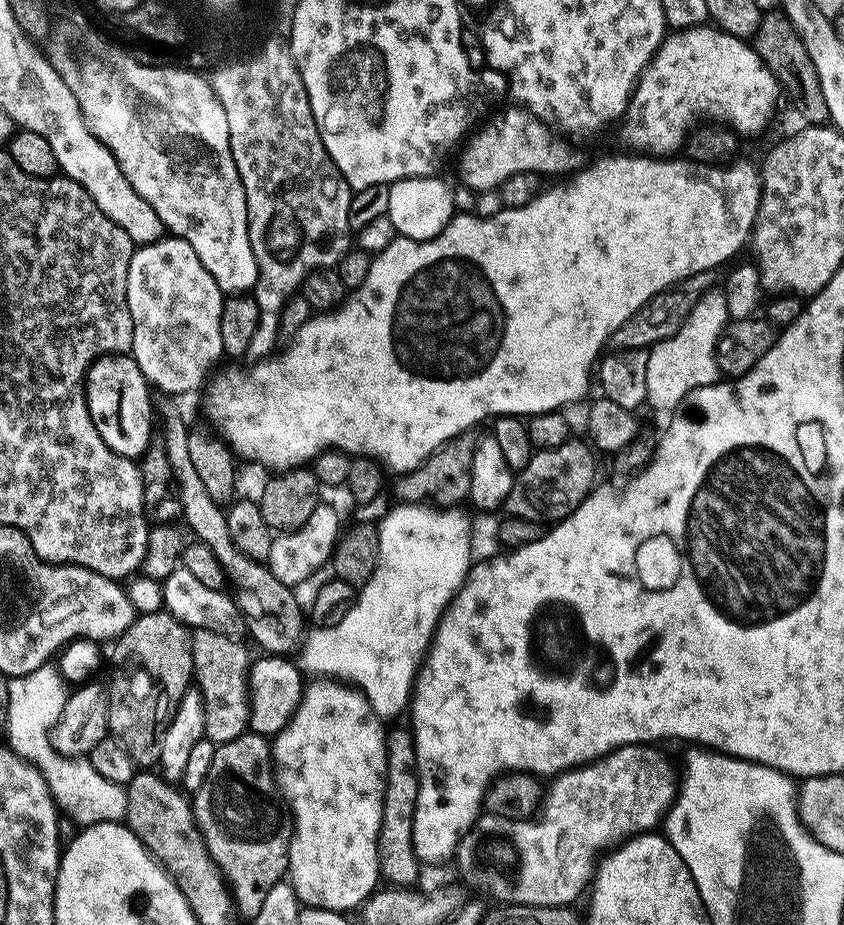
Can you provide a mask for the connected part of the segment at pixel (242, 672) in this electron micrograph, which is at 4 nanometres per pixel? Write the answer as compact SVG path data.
M196 630L191 633L192 670L194 684L204 700L204 734L213 744L225 744L249 731L248 726L248 670L250 655L239 644L239 639L223 636L221 632Z

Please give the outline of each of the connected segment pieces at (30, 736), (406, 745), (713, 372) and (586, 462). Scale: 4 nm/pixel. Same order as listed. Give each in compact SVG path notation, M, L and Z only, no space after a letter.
M47 662L26 675L10 678L10 711L7 714L7 745L32 764L43 776L57 809L79 827L117 823L126 808L125 787L102 777L87 757L67 756L52 744L51 731L60 720L65 702L70 695L67 681L59 667Z
M407 727L387 733L388 773L384 787L384 810L380 827L380 874L389 885L412 886L422 869L414 850L414 810L418 806L420 776L416 773L416 747Z
M713 290L698 298L698 306L690 310L686 322L670 338L653 344L648 349L648 365L646 366L647 403L656 408L681 407L688 395L696 388L717 383L721 370L716 365L716 342L730 319L727 312L727 300L723 291Z
M570 438L557 448L533 451L530 462L519 469L503 511L508 516L521 516L527 520L559 522L569 516L589 494L596 480L597 453L583 439Z

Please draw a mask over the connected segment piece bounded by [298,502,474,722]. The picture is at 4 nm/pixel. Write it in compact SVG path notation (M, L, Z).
M407 502L397 503L397 508L392 508L385 514L381 520L378 520L378 542L380 543L380 563L377 564L374 574L368 580L368 583L359 589L356 602L352 609L338 622L329 628L313 627L303 637L302 647L299 649L300 660L298 664L305 673L316 672L312 674L321 674L326 678L341 678L348 681L351 685L359 688L364 697L370 702L374 714L379 716L381 721L389 722L395 716L405 715L406 709L410 704L412 686L416 683L416 674L420 671L420 665L427 653L428 645L432 643L432 633L436 631L436 625L440 623L440 618L448 609L449 602L456 597L456 591L464 587L464 579L468 577L470 569L473 567L472 560L472 524L468 521L468 516L463 512L460 506L433 506L428 502L419 504L409 504Z

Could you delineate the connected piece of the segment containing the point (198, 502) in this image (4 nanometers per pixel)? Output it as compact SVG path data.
M171 394L157 395L154 400L154 412L159 419L160 416L164 419L162 439L166 458L170 458L172 479L176 481L180 493L183 523L188 523L187 531L189 533L192 531L196 535L193 537L199 543L210 546L210 550L214 550L214 558L218 558L218 566L222 566L225 581L230 588L232 584L231 591L234 593L236 606L246 621L247 635L252 635L264 647L265 653L288 654L292 647L295 649L301 643L302 633L305 631L304 620L306 624L305 613L304 616L300 613L300 604L292 593L295 591L289 585L278 582L278 578L274 578L267 563L248 557L234 544L227 525L227 511L216 504L214 498L210 498L210 493L202 483L202 477L194 467L193 460L190 459L188 441L190 425L184 421L184 416L176 404L179 404L177 397Z

